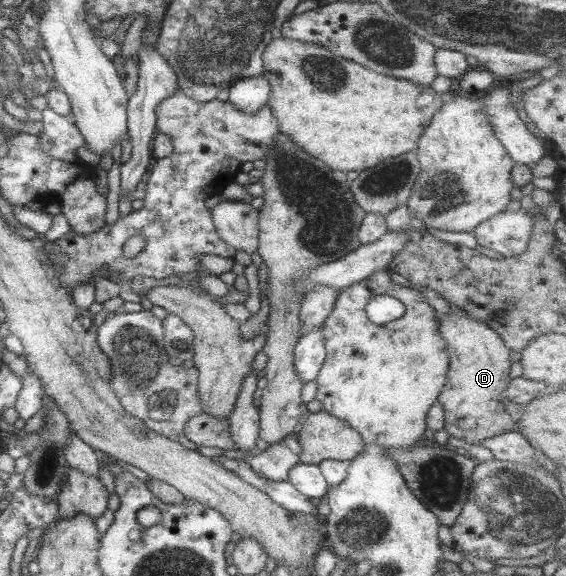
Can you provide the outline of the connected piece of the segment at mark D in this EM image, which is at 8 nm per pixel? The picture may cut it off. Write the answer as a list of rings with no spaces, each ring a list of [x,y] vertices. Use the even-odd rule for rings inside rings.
[[[451,311],[439,316],[438,332],[445,342],[450,359],[447,381],[437,401],[443,407],[445,430],[448,434],[469,444],[479,445],[487,438],[516,430],[517,424],[514,415],[507,413],[504,407],[507,401],[503,392],[512,382],[509,377],[512,362],[510,358],[511,350],[505,346],[501,336],[498,336],[497,332],[488,328],[487,325],[471,320],[469,316],[455,315]]]

